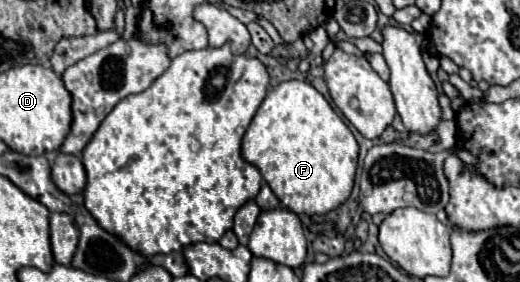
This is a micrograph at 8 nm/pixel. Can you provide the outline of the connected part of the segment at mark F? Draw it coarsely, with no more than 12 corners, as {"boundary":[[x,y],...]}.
{"boundary":[[307,81],[269,91],[245,161],[281,205],[351,195],[359,143]]}

